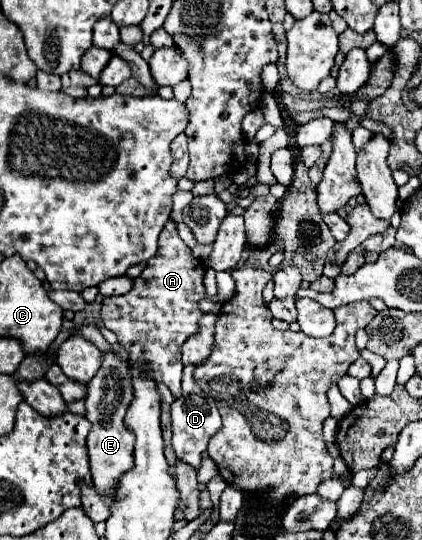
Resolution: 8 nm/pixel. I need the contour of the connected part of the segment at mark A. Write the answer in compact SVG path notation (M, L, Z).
M169 220L159 236L157 256L133 280L133 288L123 296L105 296L101 306L101 320L117 334L119 344L129 354L129 364L145 368L151 380L167 384L175 396L181 392L181 346L199 330L203 316L199 310L199 302L207 296L203 276L205 262L191 254L191 248L177 234L177 224Z

